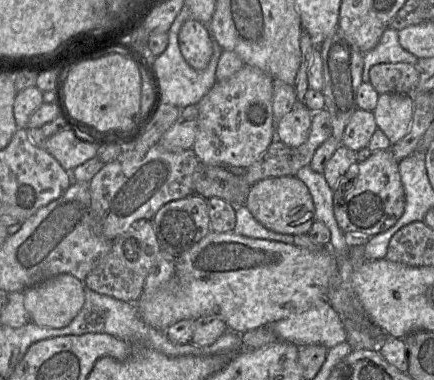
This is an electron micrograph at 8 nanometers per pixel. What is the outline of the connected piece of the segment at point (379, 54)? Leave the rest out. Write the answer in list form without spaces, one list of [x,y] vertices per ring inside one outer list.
[[[388,27],[382,34],[379,43],[364,53],[362,82],[369,82],[370,68],[379,63],[408,63],[416,65],[418,59],[405,50],[399,43],[398,31]]]

